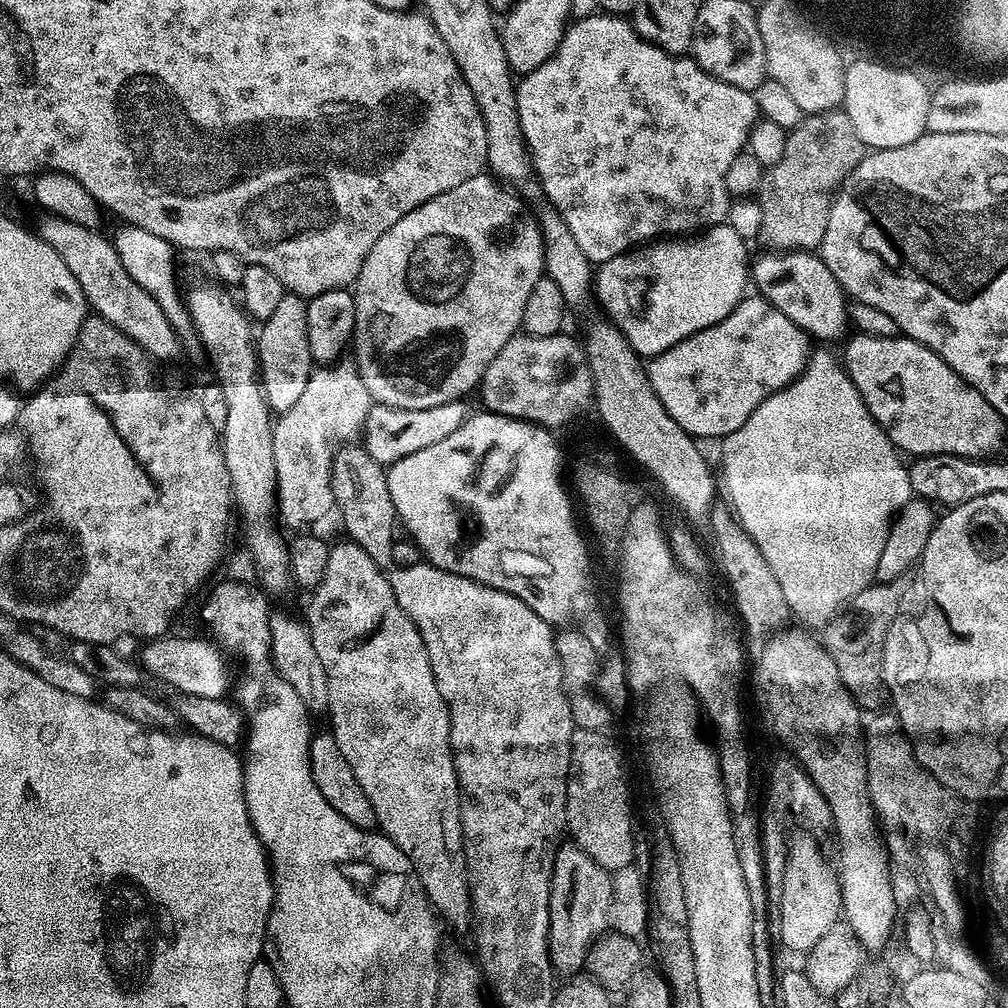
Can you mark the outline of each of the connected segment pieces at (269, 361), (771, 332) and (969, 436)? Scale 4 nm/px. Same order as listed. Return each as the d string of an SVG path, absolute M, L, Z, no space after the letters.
M285 294L282 303L271 312L270 318L259 325L254 340L264 396L268 400L269 409L276 414L283 414L290 410L290 406L294 406L294 402L298 402L302 390L306 390L306 382L314 367L310 338L306 334L307 313L308 300L305 297Z
M759 294L745 295L740 305L722 322L710 326L706 330L679 340L674 346L657 351L652 361L647 361L650 386L654 386L654 394L666 406L670 418L689 432L693 438L700 436L717 436L723 438L730 435L771 392L785 388L792 380L808 367L810 355L810 336L797 324L792 322L782 310L778 310Z
M861 332L859 334L849 335L847 340L848 345L844 348L844 356L842 355L844 370L854 382L854 386L858 390L860 397L866 402L866 406L870 410L872 417L884 427L885 432L887 432L889 438L901 453L907 454L907 452L909 452L909 457L912 458L918 456L933 456L934 454L954 454L955 456L988 458L993 454L999 453L996 451L999 450L1000 443L1004 440L1005 417L1000 416L998 410L994 410L994 406L990 406L990 402L986 402L986 398L982 398L982 394L978 394L978 390L974 390L974 386L967 384L943 358L938 354L934 354L934 350L930 350L925 344L911 340L909 336L903 334L894 336L871 336L870 334Z

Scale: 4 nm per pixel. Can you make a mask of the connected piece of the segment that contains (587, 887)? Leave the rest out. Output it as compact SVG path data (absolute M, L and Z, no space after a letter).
M564 842L557 847L550 886L550 934L548 935L548 956L552 959L552 967L557 973L576 974L585 967L585 960L591 946L600 936L607 933L612 919L612 876L609 869L604 868L586 850L582 850L575 842Z

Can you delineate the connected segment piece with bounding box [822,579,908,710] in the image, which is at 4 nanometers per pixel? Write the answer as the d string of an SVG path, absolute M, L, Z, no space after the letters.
M903 579L891 580L885 584L873 582L867 588L863 588L857 596L848 601L846 607L837 612L828 621L823 629L823 643L833 656L838 666L838 674L842 674L842 682L846 690L854 698L854 702L862 710L879 709L879 704L886 700L884 686L884 647L886 646L886 634L890 626L901 615L900 603L904 600L908 588Z

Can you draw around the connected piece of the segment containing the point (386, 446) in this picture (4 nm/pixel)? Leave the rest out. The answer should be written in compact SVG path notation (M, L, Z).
M463 399L442 402L440 406L430 406L426 410L406 410L385 404L373 403L366 414L366 422L362 433L362 446L374 458L374 462L391 466L406 454L414 454L414 450L422 450L446 438L469 415L470 409L464 405Z

